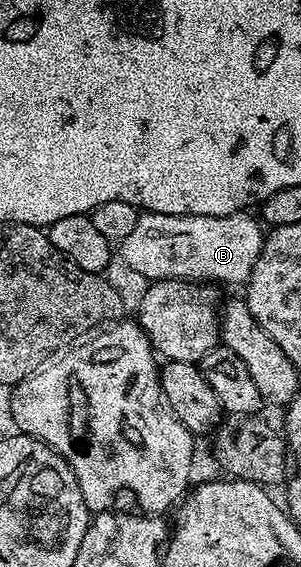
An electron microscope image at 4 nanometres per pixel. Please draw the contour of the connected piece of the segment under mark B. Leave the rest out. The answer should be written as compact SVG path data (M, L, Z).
M143 212L129 236L118 243L117 254L133 273L146 280L177 278L243 284L253 272L265 237L264 227L249 215L247 212L225 216Z

